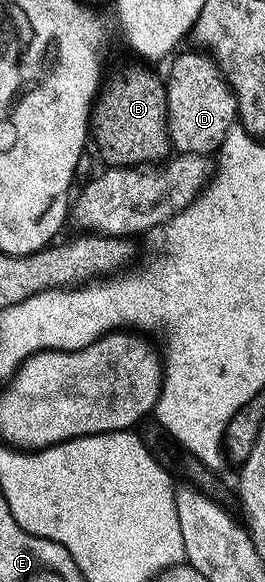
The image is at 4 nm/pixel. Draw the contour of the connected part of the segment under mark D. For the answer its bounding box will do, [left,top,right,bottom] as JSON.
[165,50,238,157]

